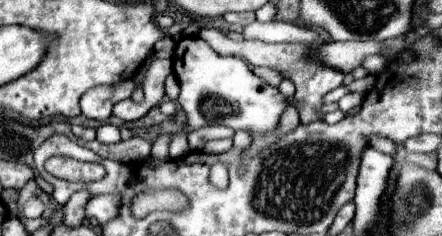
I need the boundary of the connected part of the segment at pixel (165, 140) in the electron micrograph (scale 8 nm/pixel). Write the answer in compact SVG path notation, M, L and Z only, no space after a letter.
M160 134L156 142L152 144L152 156L154 158L168 158L168 146L170 146L170 134Z

